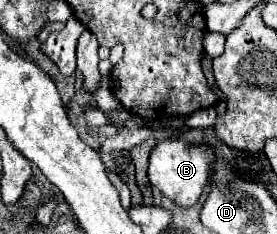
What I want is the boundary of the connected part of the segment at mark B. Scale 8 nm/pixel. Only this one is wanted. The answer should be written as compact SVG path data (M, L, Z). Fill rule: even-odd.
M166 138L166 140L160 140L150 154L148 178L150 178L150 184L156 186L174 204L178 204L180 208L192 208L200 200L202 190L210 180L212 162L216 162L216 154L212 148L204 144L196 146L180 138Z

